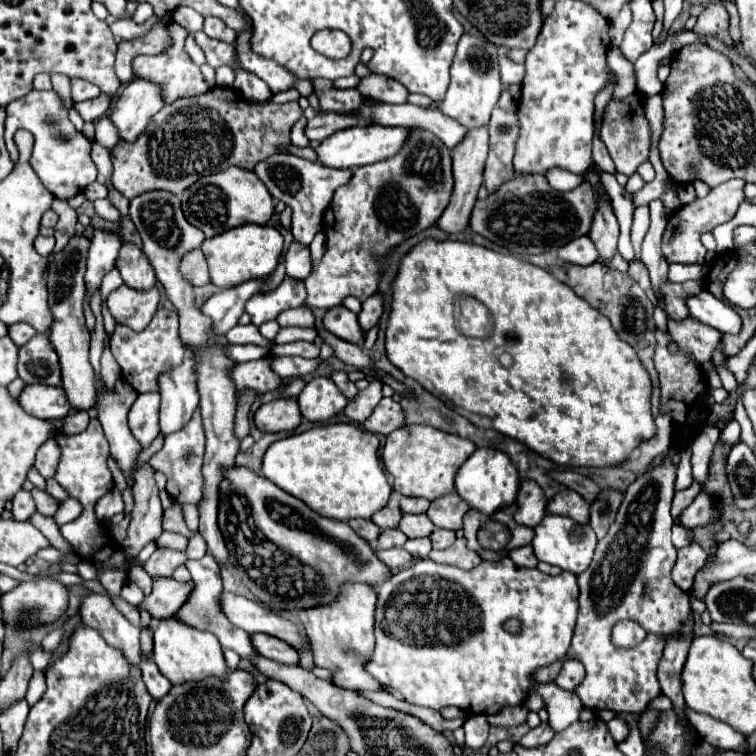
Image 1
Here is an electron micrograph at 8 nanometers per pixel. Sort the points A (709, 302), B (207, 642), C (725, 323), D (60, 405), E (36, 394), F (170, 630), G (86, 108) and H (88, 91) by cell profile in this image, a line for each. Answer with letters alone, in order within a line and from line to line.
A C
B F
D E
G
H

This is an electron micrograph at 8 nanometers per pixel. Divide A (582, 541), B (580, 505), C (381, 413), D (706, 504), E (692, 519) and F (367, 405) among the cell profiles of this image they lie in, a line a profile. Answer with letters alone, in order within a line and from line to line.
A
B
C
D E
F

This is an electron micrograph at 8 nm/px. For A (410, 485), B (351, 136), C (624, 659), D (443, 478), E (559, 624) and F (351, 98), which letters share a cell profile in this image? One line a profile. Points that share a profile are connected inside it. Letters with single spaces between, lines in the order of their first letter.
A D
B
C
E
F

